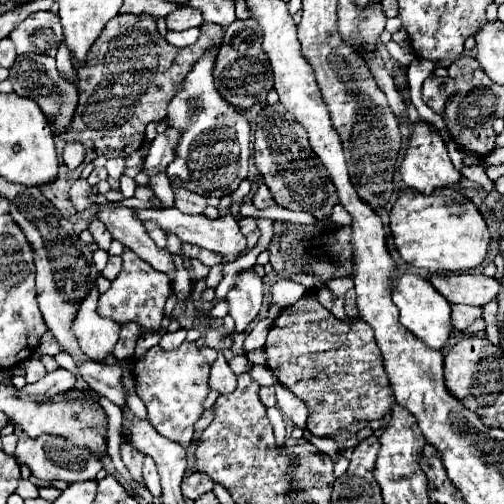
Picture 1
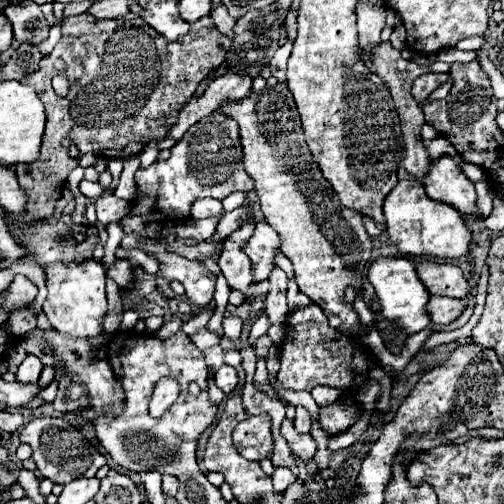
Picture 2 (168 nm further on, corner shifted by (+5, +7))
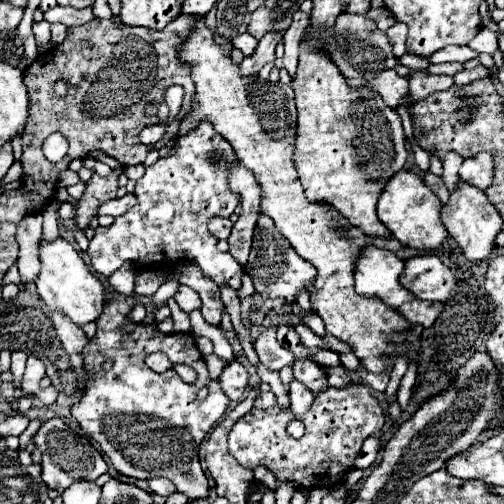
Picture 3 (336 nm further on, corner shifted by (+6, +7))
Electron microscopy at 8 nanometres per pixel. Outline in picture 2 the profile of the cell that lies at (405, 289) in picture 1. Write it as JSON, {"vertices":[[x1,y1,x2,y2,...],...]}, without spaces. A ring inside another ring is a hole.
{"vertices":[[379,256,371,268,369,268,369,274,367,274,369,282,373,284,377,296,379,296,379,302,381,302,381,316,385,322,379,322,377,328,379,332,385,332,389,330,389,320,399,324,405,334,415,334,423,328,427,328,431,324,431,316,427,312,427,302,431,298,431,294,427,292,425,284,419,280,417,272,415,272,415,266,409,258,403,258,403,256]]}

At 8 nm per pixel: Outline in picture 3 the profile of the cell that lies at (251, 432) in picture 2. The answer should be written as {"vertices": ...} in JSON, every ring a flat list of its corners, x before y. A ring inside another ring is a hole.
{"vertices":[[352,382,346,388,326,388,314,398,310,410,300,418,306,426,300,440,288,436,286,426,290,420,294,420,292,410,278,404,264,410,252,408,230,432,230,454,244,468,266,466,276,476,276,486,290,482,294,488,336,488,344,482,344,476,354,470,354,460,360,454,362,442,382,430,386,416,370,388,362,382]]}

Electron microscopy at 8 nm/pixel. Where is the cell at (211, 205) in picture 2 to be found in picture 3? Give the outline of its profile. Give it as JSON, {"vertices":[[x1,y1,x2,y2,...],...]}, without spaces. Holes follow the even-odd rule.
{"vertices":[[216,218,216,220,210,220,210,232,212,232,218,240,228,240,230,230,232,230,232,222,230,222,228,218]]}

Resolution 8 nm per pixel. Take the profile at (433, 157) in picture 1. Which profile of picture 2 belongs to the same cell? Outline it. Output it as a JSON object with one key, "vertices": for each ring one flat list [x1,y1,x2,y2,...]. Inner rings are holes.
{"vertices":[[451,156,433,160,421,182,433,200,453,204,461,214,479,216,479,210,475,208,475,188]]}

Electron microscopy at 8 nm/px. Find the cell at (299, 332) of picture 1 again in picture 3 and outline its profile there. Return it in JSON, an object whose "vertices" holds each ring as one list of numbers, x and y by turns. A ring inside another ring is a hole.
{"vertices":[[296,360,294,362,294,378,298,382,302,382,308,390,312,390,312,394,322,392,324,388,328,388,328,382,324,380,324,368,312,360]]}

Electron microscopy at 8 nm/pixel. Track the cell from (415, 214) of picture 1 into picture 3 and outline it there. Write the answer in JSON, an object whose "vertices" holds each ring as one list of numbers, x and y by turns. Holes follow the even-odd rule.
{"vertices":[[400,170,388,180,388,184,380,194,376,210,380,222,392,232,396,240,400,240,408,248,432,250,432,248,440,248,448,238,448,232,440,220,440,212,436,212,434,192,426,188,424,180,410,170]]}

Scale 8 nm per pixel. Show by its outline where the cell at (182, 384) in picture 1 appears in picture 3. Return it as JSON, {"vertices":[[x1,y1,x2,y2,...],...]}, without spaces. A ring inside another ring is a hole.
{"vertices":[[116,294,112,300,108,300,104,304,102,314,96,318,98,332,88,342,88,346,84,348,84,354,82,354,84,370,88,372,86,390,84,390,84,396,70,408,70,412,78,420,80,428,102,446,104,454,110,458,110,462,118,470,118,474,130,476,130,478,140,478,140,480,148,480,148,478,154,478,156,474,162,474,162,476,170,478,174,482,176,490,186,494,190,500,206,498,208,478,198,462,198,446,206,438,210,428,224,416,230,400,222,392,220,380,210,378,206,364,204,364,204,356,196,348,196,340,192,334,178,334,178,332,160,334,154,326,136,324,130,320,132,308,134,308,134,296,122,296,122,294],[152,352,164,352,164,354,168,354,168,358,172,362,182,362,182,364,188,364,190,368,194,368,198,374,196,382,186,384,176,374,174,368,170,368,164,374,156,374,154,370,150,370,144,364,144,358],[106,358,110,358,114,362,114,366,112,366,112,370,102,372,102,364],[200,388,208,388,208,396,204,400,198,400]]}

